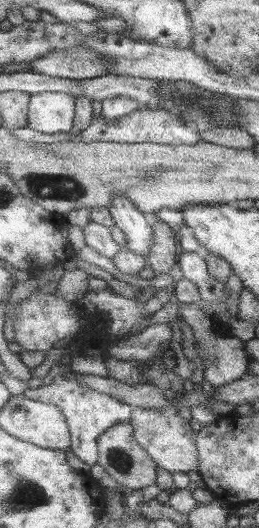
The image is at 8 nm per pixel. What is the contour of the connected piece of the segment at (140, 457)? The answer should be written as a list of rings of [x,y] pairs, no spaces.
[[[132,421],[115,425],[104,433],[100,437],[100,451],[99,464],[118,482],[123,491],[142,490],[157,484],[157,469],[160,465],[147,448],[139,443]]]

